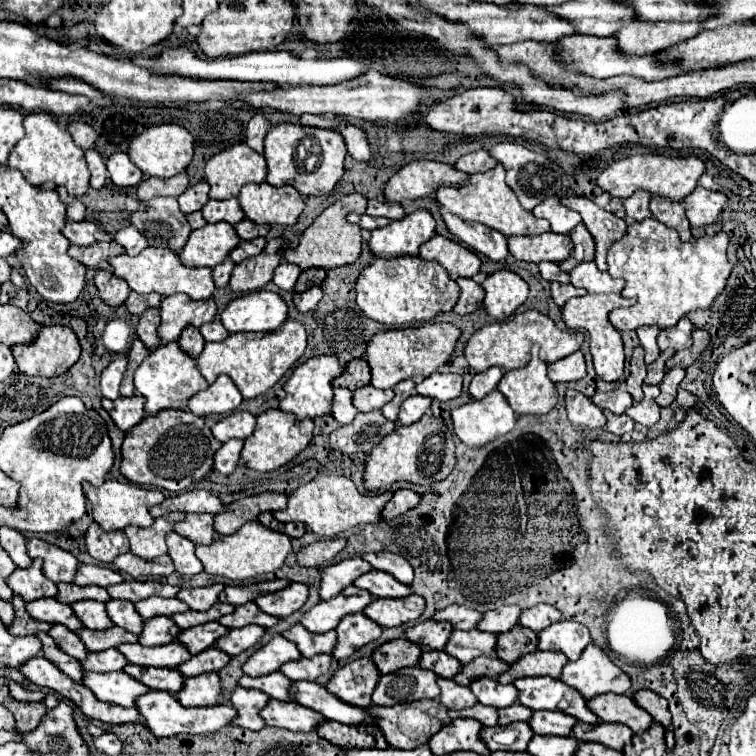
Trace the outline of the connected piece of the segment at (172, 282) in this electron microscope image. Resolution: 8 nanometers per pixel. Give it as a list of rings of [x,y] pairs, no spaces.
[[[144,248],[138,256],[114,256],[112,260],[108,260],[108,264],[114,268],[114,276],[126,280],[126,284],[130,286],[130,290],[138,292],[138,294],[150,294],[156,292],[160,296],[170,296],[170,294],[188,294],[192,300],[202,300],[212,296],[214,292],[214,280],[212,280],[212,270],[210,268],[186,268],[180,264],[178,254],[172,252],[170,248]]]

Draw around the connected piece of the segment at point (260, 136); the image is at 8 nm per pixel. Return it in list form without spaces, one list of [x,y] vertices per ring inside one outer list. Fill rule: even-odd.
[[[256,114],[250,122],[248,122],[248,132],[246,132],[246,144],[262,154],[264,152],[264,138],[266,138],[266,132],[270,128],[270,122],[262,116],[262,114]]]

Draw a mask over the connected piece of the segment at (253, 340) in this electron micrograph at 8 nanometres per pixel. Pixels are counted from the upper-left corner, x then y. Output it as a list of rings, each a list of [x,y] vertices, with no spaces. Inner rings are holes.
[[[288,318],[278,330],[268,334],[240,332],[240,334],[230,334],[222,342],[206,342],[196,364],[202,376],[208,380],[208,384],[212,384],[218,378],[218,374],[228,374],[238,386],[240,394],[248,400],[272,388],[292,368],[292,364],[304,354],[304,350],[306,350],[306,330],[300,322]]]

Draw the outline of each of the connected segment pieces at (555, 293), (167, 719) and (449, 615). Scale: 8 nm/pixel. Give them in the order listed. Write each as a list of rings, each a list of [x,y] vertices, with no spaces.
[[[552,282],[550,284],[550,292],[552,292],[552,300],[558,304],[558,306],[564,306],[566,300],[574,298],[574,296],[582,296],[586,294],[584,288],[576,288],[572,284],[558,284],[558,282]]]
[[[148,690],[146,694],[138,696],[136,700],[136,708],[140,712],[140,716],[144,718],[146,728],[156,736],[176,736],[176,734],[206,734],[206,732],[216,732],[224,726],[228,726],[234,716],[236,710],[232,706],[202,706],[202,708],[184,708],[172,694],[168,692],[160,692],[160,690]]]
[[[450,604],[450,606],[442,608],[440,612],[436,612],[434,614],[434,620],[450,622],[452,628],[458,628],[458,630],[472,630],[472,628],[476,628],[480,616],[482,614],[476,612],[476,610],[472,610],[472,608],[458,606],[458,604]]]

